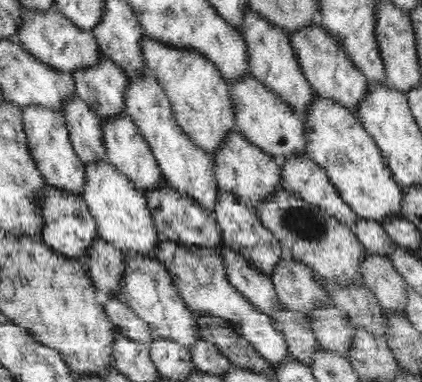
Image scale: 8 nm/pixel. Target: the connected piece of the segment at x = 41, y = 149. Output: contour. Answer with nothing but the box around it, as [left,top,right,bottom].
[22,106,86,197]

